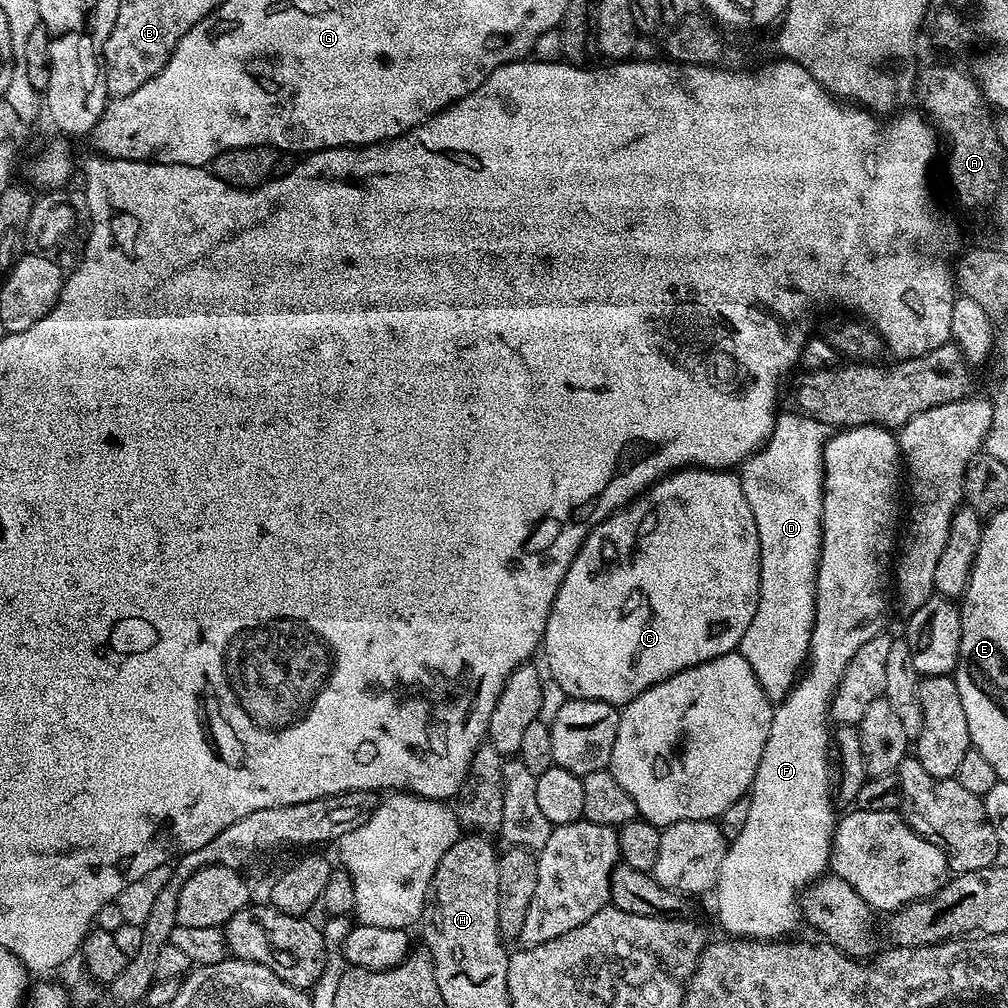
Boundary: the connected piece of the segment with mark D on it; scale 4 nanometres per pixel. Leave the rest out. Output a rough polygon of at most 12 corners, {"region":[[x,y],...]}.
{"region":[[781,411],[738,475],[760,543],[739,653],[788,695],[816,621],[829,425]]}

